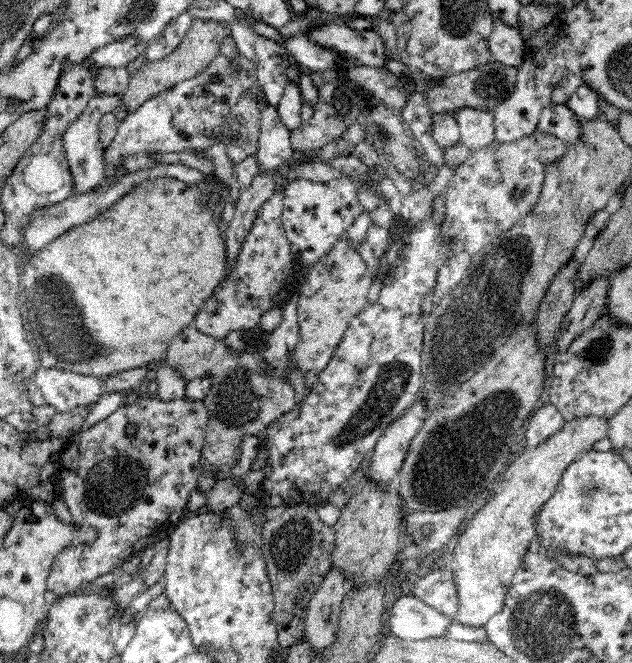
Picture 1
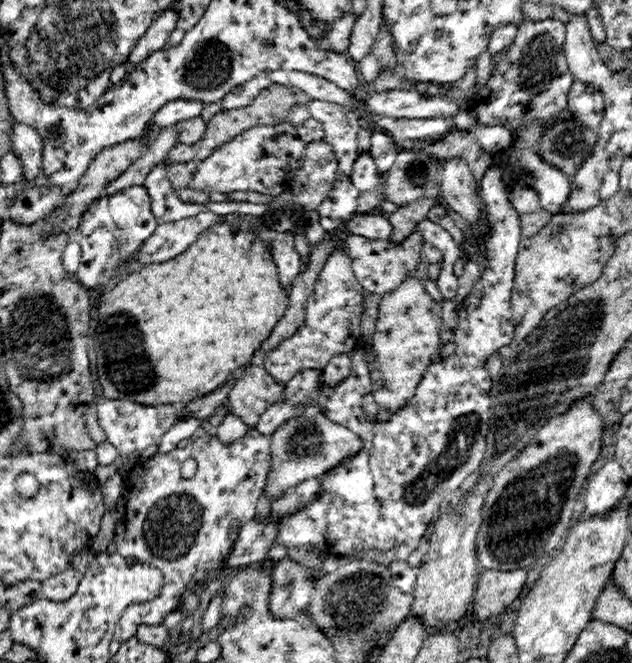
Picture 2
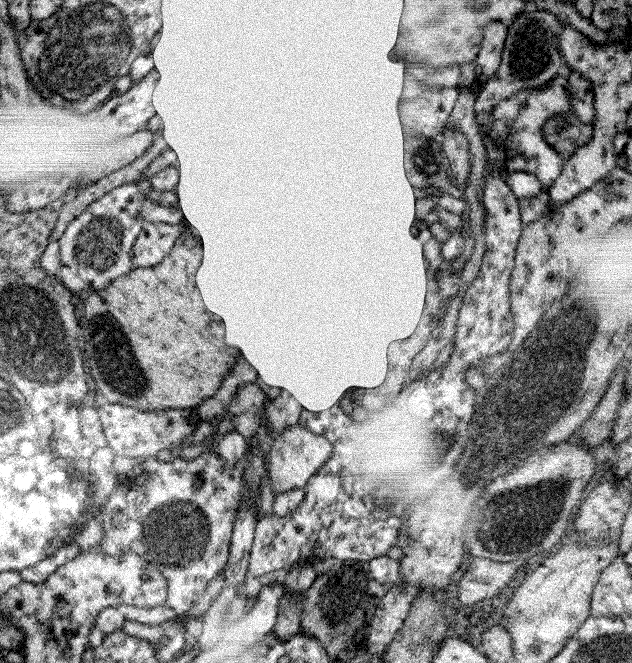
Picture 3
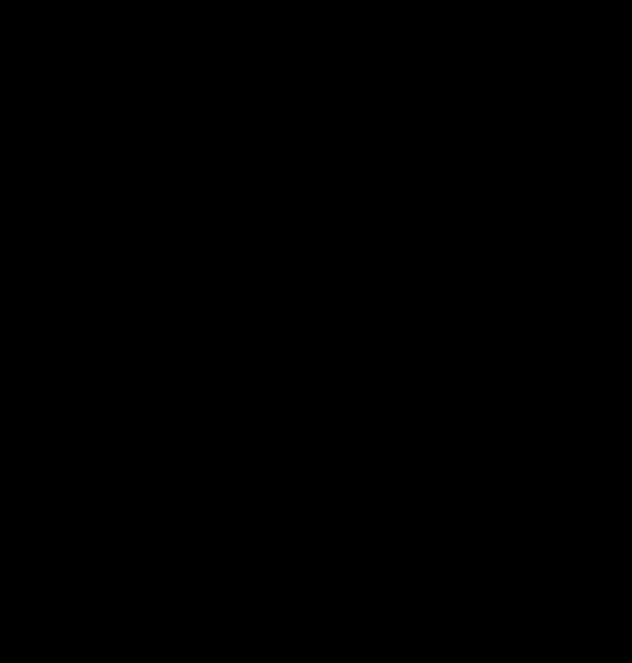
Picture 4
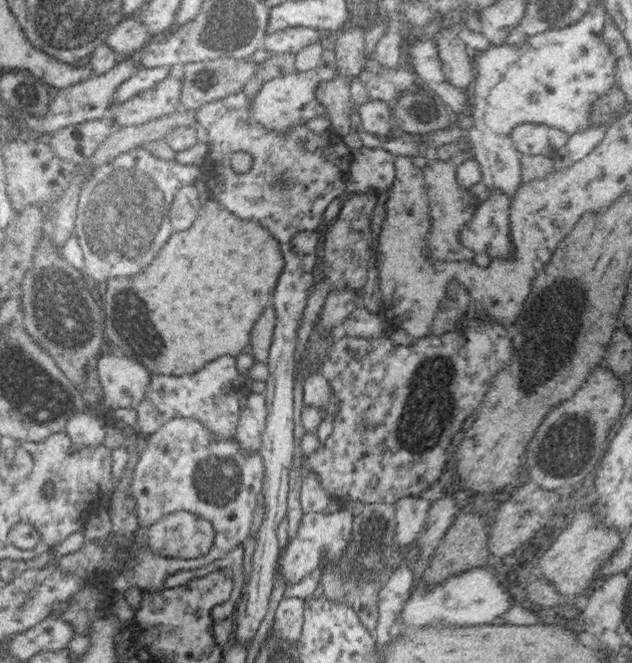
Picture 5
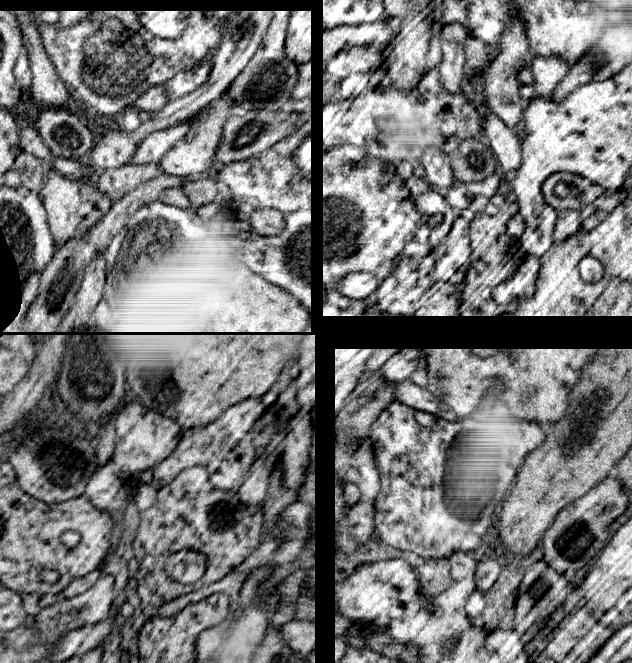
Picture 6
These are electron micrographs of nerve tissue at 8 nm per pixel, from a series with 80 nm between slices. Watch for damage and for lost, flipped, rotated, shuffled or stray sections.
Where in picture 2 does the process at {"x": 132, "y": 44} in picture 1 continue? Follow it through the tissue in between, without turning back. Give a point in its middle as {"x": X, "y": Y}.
{"x": 180, "y": 110}

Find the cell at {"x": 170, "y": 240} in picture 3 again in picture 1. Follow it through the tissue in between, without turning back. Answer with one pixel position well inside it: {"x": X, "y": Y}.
{"x": 46, "y": 225}

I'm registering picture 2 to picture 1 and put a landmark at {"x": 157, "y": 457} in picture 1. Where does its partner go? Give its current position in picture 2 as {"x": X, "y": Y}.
{"x": 211, "y": 496}

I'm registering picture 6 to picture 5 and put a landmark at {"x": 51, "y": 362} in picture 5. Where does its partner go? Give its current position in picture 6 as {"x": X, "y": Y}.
{"x": 74, "y": 427}

